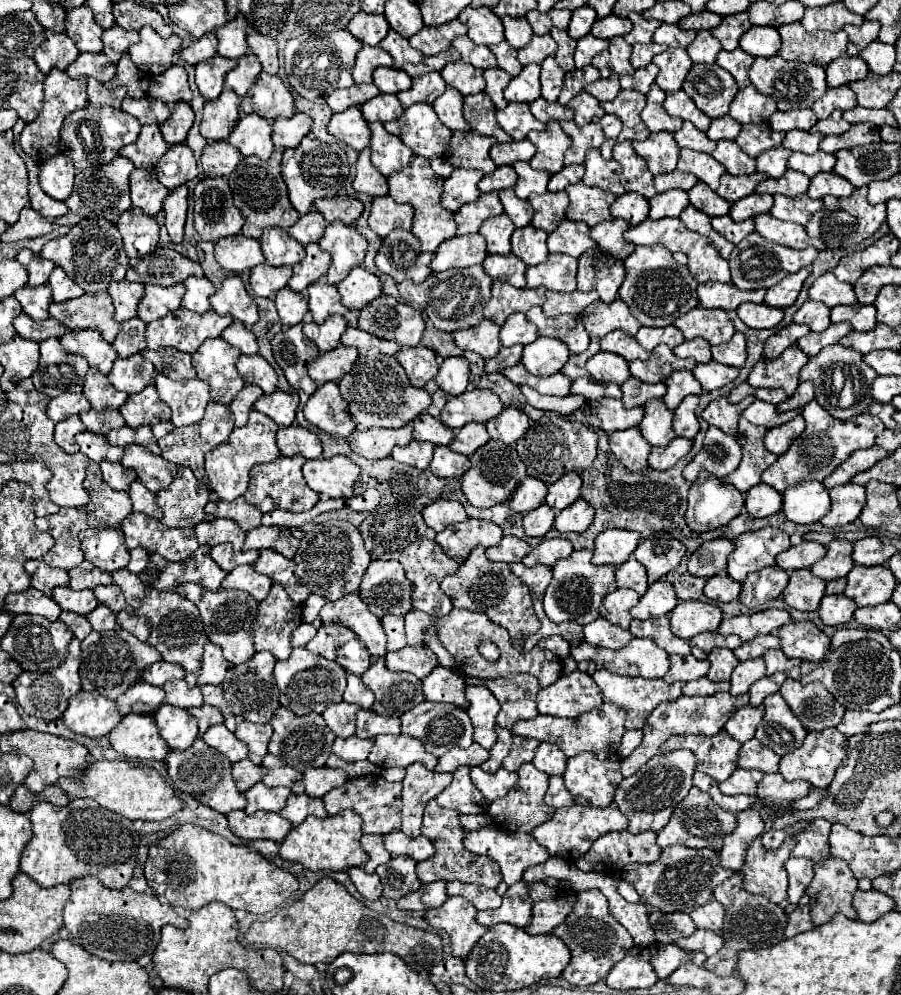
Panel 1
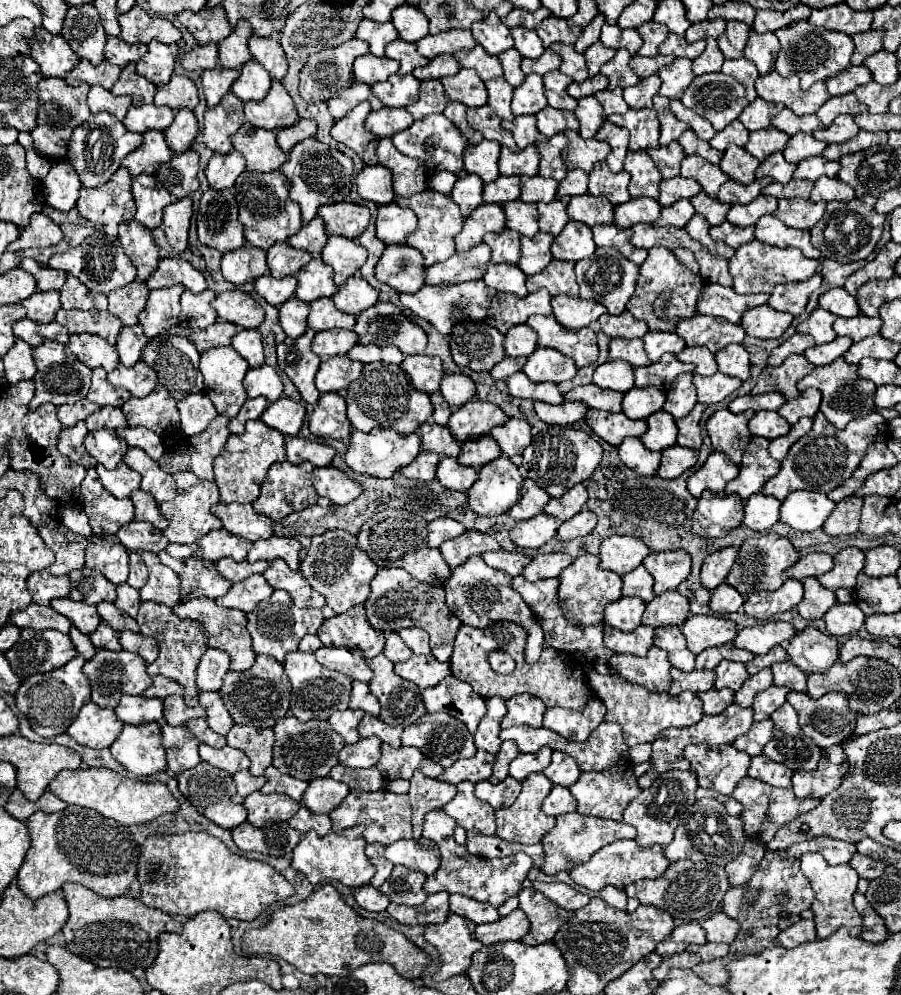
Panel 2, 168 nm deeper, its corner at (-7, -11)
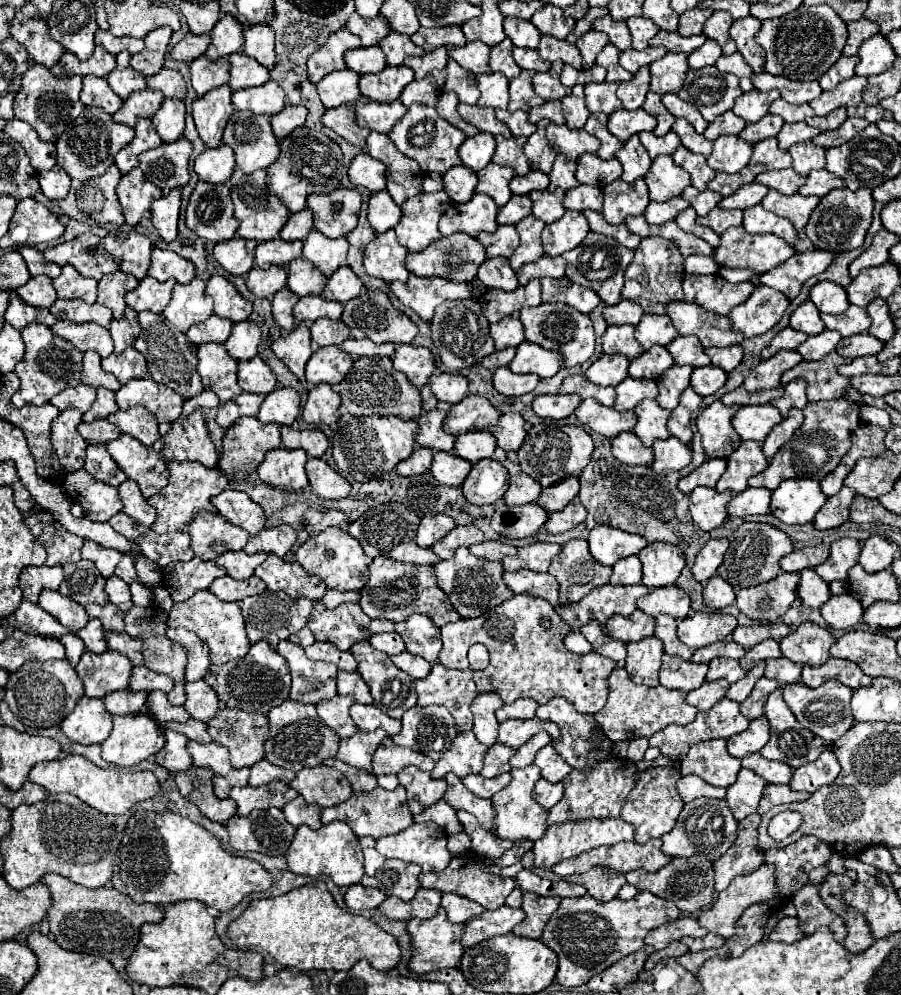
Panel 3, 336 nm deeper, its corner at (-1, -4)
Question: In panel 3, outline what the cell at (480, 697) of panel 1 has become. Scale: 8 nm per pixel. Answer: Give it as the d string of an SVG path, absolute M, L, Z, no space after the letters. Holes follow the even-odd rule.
M494 692L478 694L478 698L470 706L470 710L474 714L474 734L476 734L478 742L482 742L484 746L492 746L496 742L498 720L496 720L494 712L502 706L504 706L504 702Z

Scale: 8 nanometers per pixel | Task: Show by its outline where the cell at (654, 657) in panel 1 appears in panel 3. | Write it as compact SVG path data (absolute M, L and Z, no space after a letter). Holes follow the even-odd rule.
M656 636L644 638L640 642L630 642L624 668L634 682L644 686L656 686L662 654L662 642Z

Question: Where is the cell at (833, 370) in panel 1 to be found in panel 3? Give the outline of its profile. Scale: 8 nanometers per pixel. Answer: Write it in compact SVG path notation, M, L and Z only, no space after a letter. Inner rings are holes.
M830 352L818 362L800 362L782 376L782 384L788 384L794 378L804 378L808 382L806 396L810 402L818 400L836 400L850 386L850 378L838 374L838 366L848 360L836 352Z

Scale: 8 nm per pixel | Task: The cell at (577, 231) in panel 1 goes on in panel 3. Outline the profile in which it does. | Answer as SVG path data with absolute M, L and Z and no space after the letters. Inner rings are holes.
M566 210L566 214L542 230L542 246L546 256L560 256L574 250L588 234L588 220L582 212Z

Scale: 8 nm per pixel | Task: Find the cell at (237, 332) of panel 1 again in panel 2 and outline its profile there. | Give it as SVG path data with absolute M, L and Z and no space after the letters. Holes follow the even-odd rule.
M240 329L232 337L232 347L248 361L250 367L262 367L264 365L262 337L260 337L258 329Z

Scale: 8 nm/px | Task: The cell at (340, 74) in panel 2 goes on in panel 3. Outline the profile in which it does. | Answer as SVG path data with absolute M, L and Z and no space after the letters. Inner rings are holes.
M338 30L328 36L326 44L320 46L310 58L308 58L308 74L314 84L318 84L326 74L334 70L344 70L344 52L348 48L358 48L360 38L356 38L348 30Z

